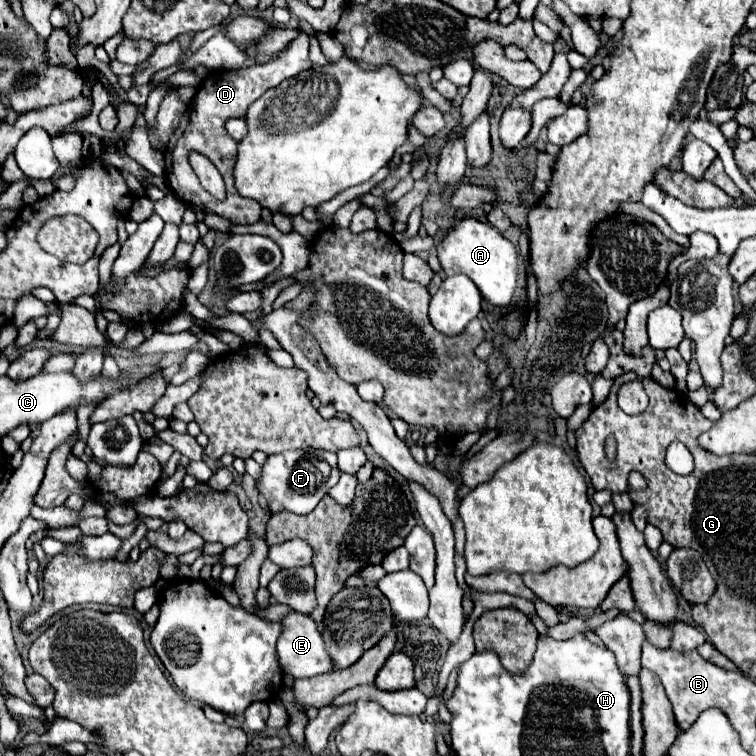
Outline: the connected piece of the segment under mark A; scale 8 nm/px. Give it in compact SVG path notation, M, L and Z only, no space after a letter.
M464 218L454 230L446 234L446 238L438 244L438 260L446 272L452 274L466 274L488 298L494 306L508 306L512 304L516 284L518 284L518 254L516 246L504 238L496 228L476 218Z

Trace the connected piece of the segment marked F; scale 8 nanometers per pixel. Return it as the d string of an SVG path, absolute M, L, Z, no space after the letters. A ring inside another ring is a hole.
M318 448L314 450L314 460L312 460L306 450L288 450L268 456L266 464L262 466L258 490L266 496L268 508L272 512L290 510L294 514L308 514L318 506L318 502L336 482L338 482L338 466L334 452ZM324 464L328 464L328 470L324 470Z

